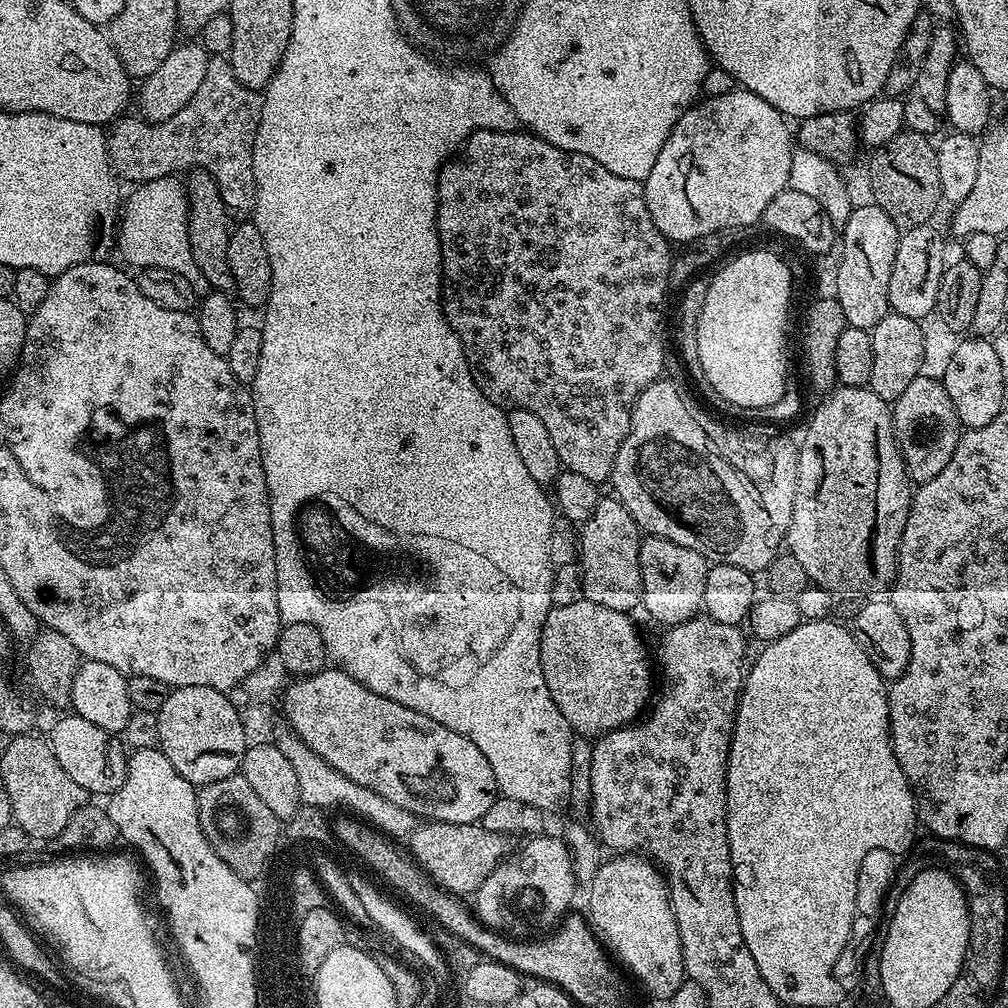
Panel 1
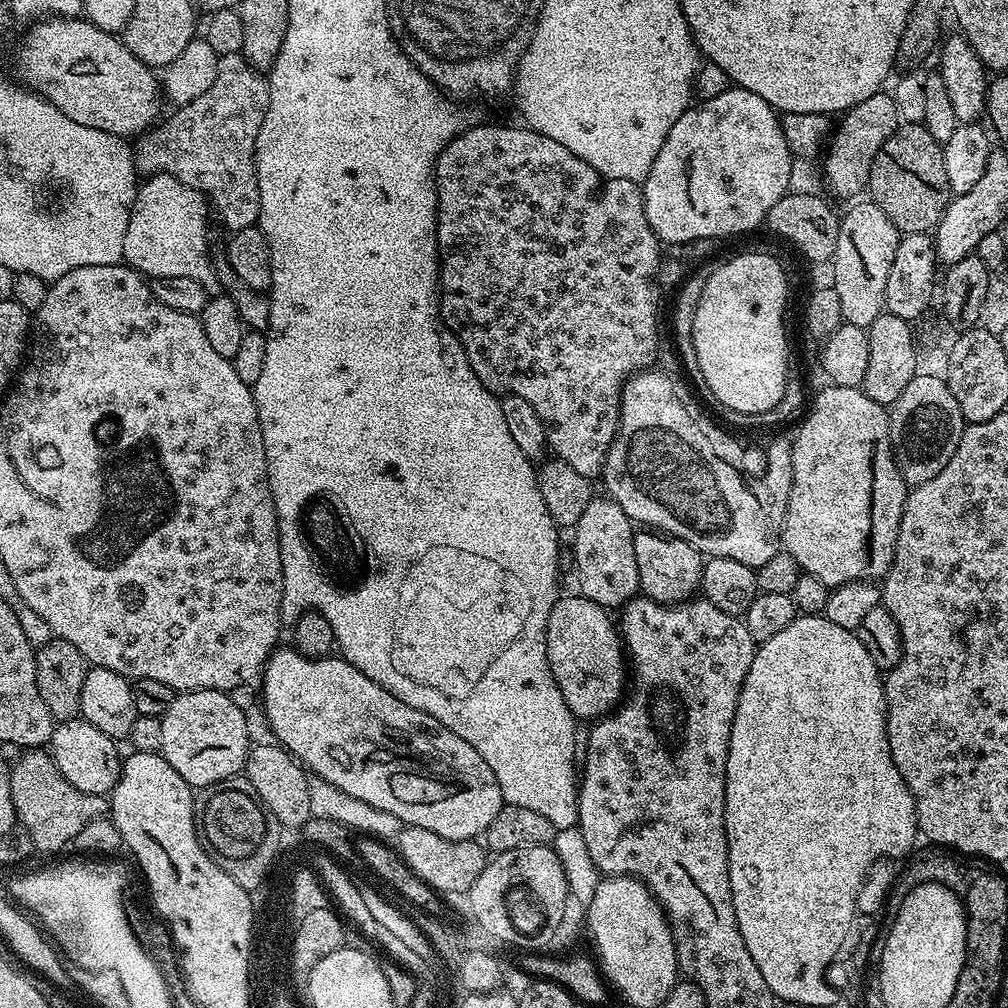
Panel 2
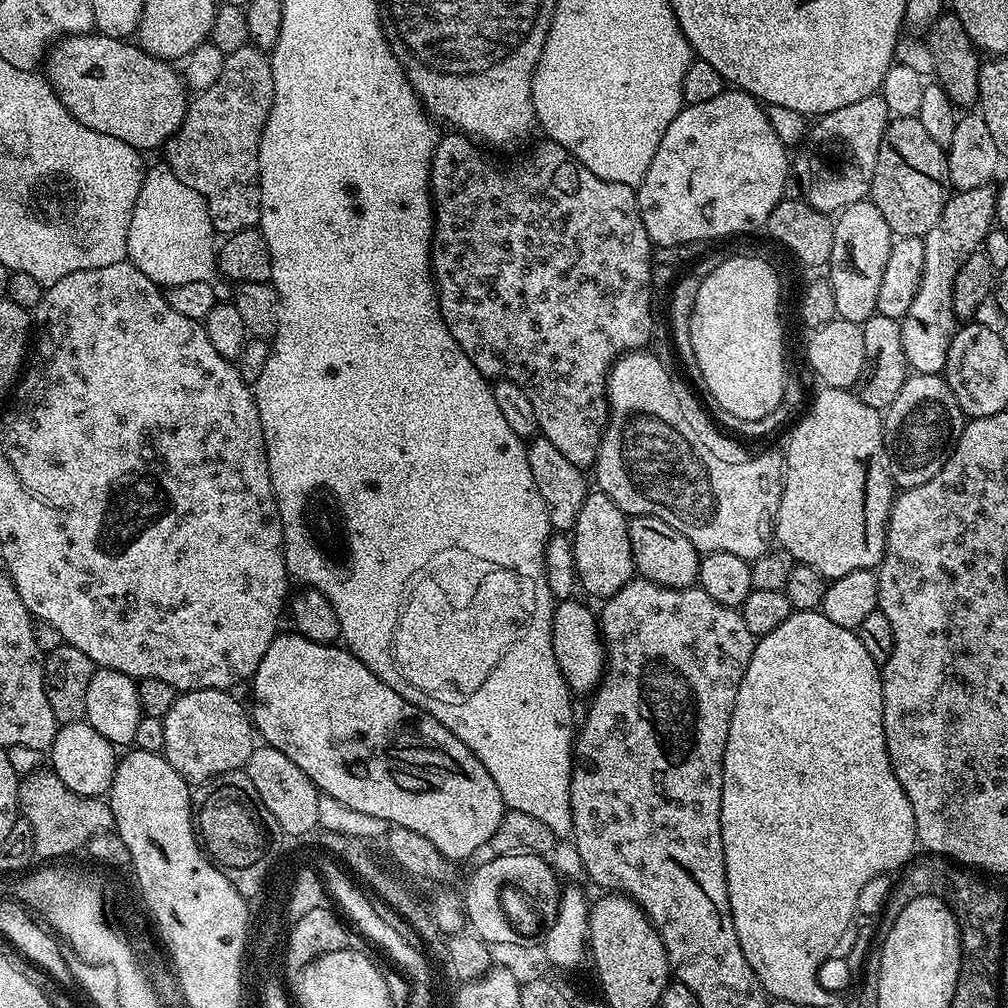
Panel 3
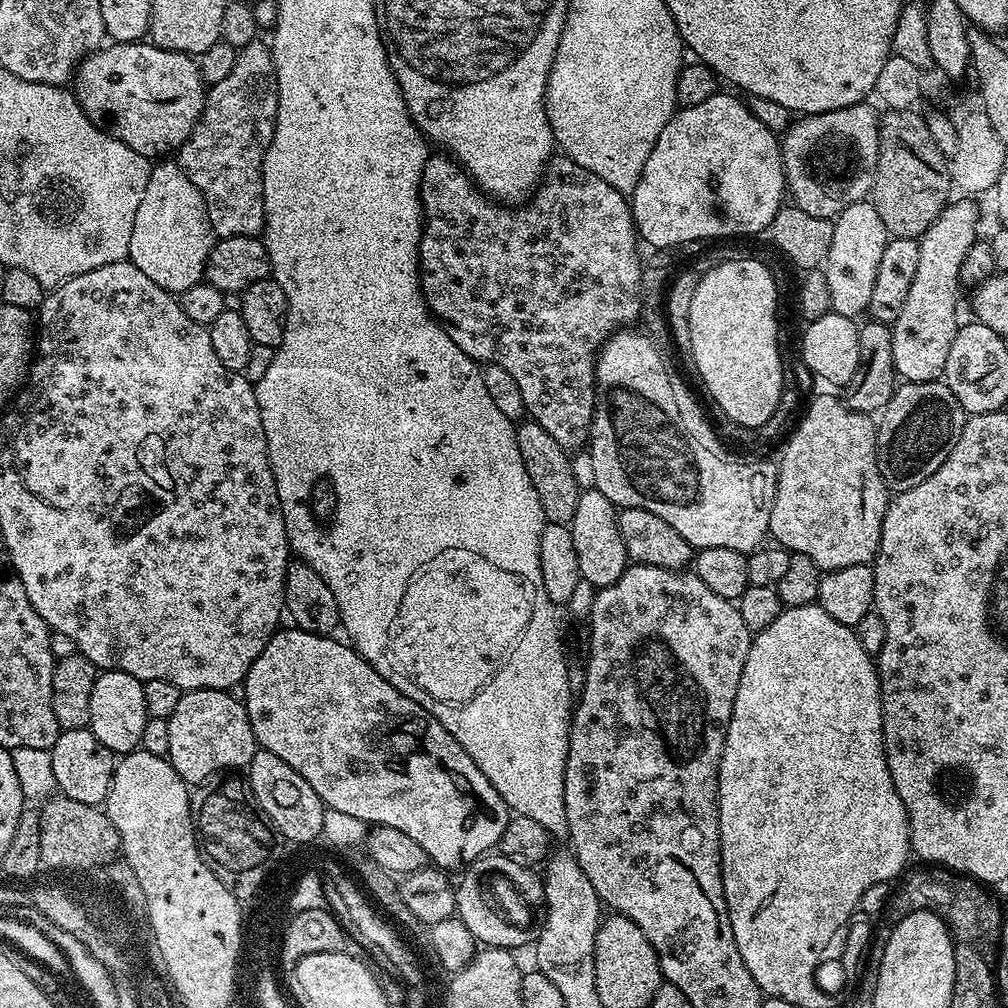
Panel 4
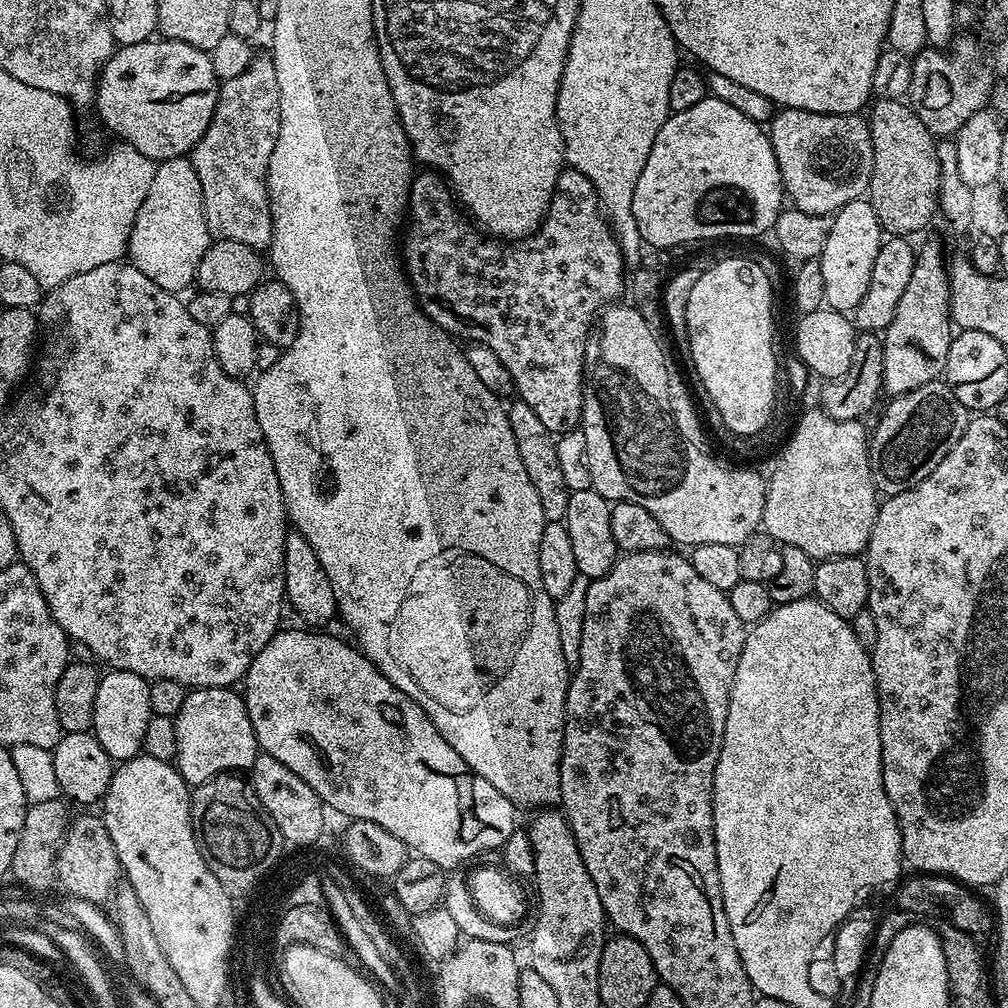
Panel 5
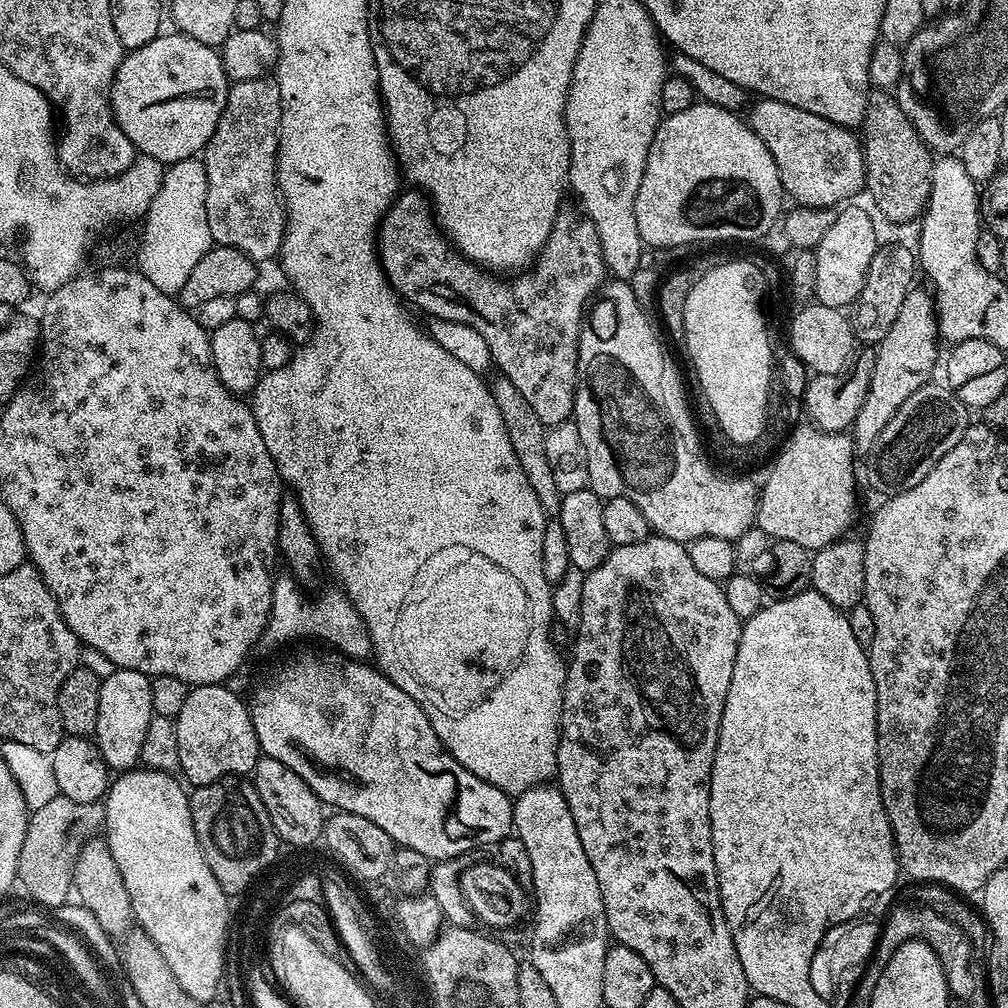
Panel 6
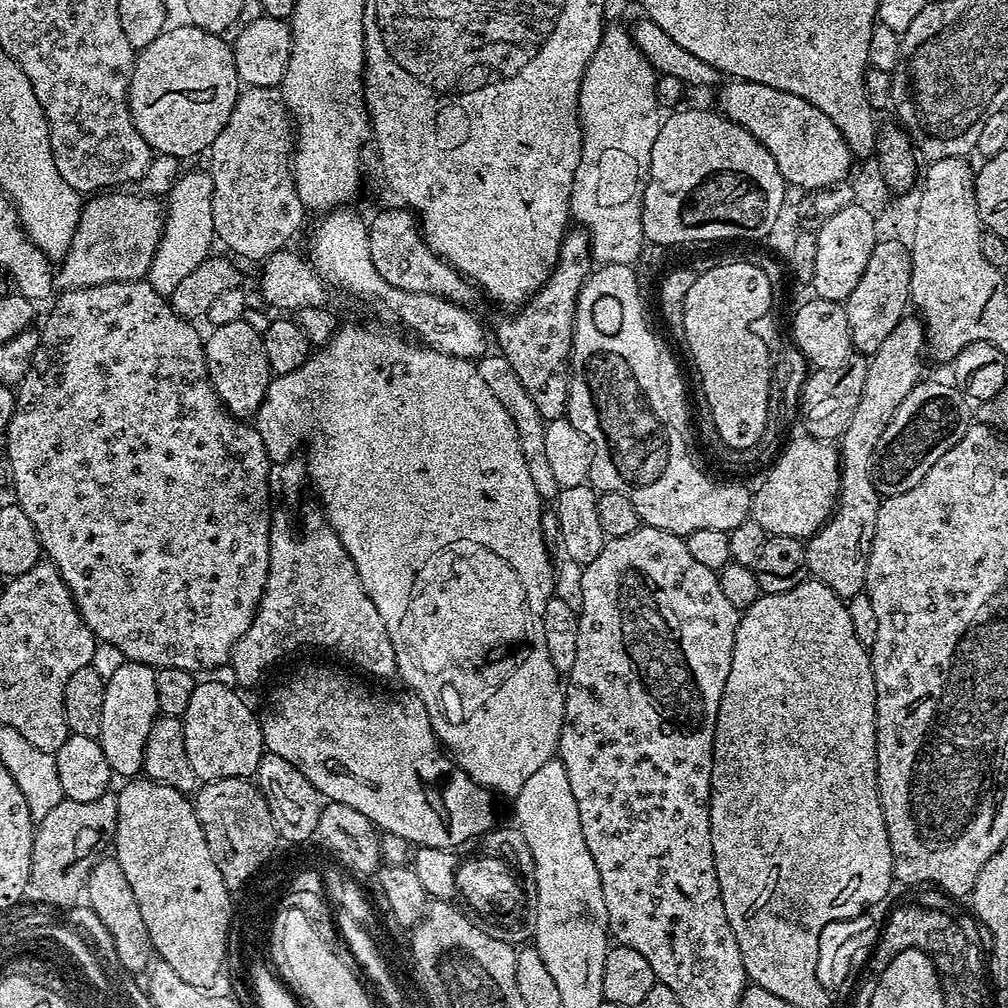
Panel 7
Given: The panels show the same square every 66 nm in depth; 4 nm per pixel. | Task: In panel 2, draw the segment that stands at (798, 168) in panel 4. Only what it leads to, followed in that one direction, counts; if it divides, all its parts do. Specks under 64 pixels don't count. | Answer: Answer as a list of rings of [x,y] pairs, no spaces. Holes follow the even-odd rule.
[[[881,90],[866,98],[866,102],[858,102],[858,106],[848,109],[839,120],[840,125],[835,125],[822,156],[822,180],[836,196],[856,196],[867,189],[870,166],[878,150],[882,150],[882,142],[898,127],[894,102],[887,91]]]

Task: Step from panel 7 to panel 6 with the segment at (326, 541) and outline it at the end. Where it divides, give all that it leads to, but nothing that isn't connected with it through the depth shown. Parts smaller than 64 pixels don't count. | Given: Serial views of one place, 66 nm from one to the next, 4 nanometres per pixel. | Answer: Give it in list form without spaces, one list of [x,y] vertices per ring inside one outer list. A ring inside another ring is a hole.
[[[277,575],[276,583],[272,586],[272,605],[262,637],[263,647],[276,648],[287,640],[304,640],[309,636],[312,640],[325,640],[328,643],[325,645],[345,656],[351,656],[354,660],[367,661],[368,655],[373,655],[374,649],[368,627],[351,600],[339,587],[333,586],[329,592],[324,592],[311,600],[299,588],[296,576],[285,575]]]

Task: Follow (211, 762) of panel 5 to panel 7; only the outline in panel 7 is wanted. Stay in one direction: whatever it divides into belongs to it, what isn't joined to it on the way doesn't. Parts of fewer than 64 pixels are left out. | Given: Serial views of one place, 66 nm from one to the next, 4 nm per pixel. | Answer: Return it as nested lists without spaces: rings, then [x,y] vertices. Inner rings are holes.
[[[209,678],[201,679],[196,685],[194,694],[190,694],[190,703],[186,705],[182,719],[186,758],[190,760],[190,770],[194,770],[197,781],[252,778],[256,775],[258,762],[266,751],[264,739],[258,716],[252,713],[251,706],[239,694],[241,695],[237,689],[227,689],[226,686],[220,686]]]

